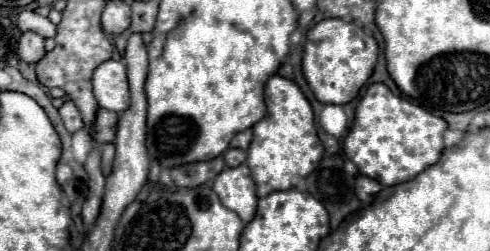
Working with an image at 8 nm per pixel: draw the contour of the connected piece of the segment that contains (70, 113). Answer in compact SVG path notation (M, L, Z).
M69 100L65 102L61 108L59 108L59 114L61 114L61 120L65 124L65 128L69 132L77 132L83 128L83 118L81 118L81 112L77 110L77 106Z

